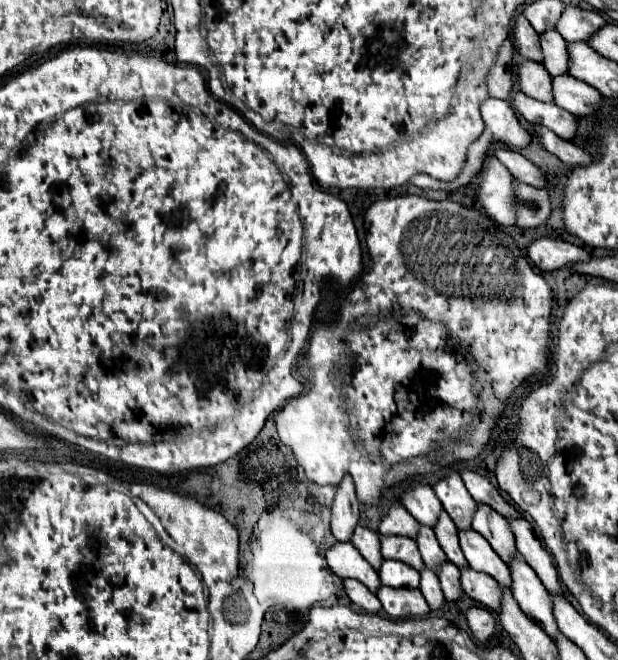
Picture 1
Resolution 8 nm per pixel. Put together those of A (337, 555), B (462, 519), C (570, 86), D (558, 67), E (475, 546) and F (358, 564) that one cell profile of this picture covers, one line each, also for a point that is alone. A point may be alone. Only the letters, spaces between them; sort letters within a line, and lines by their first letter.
A F
B
C
D
E

